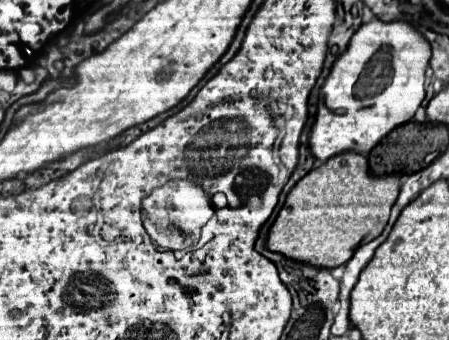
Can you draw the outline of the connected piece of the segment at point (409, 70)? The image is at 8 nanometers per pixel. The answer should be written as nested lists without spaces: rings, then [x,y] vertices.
[[[374,18],[368,24],[362,24],[360,30],[352,36],[348,50],[334,62],[324,86],[322,86],[322,104],[318,104],[316,120],[310,132],[310,152],[316,160],[326,162],[328,158],[342,152],[368,154],[388,132],[410,122],[420,108],[426,90],[426,68],[430,62],[430,44],[422,34],[408,22],[382,22]]]

